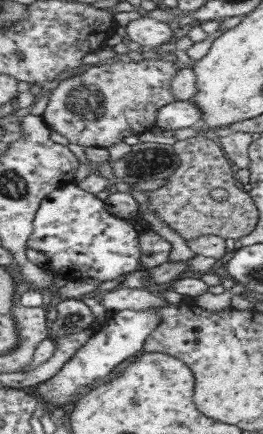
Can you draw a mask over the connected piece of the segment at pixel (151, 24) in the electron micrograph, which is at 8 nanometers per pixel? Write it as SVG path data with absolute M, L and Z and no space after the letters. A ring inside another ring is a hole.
M144 16L132 20L126 25L126 28L130 39L142 46L152 46L154 50L174 37L168 22L158 21L152 17Z

